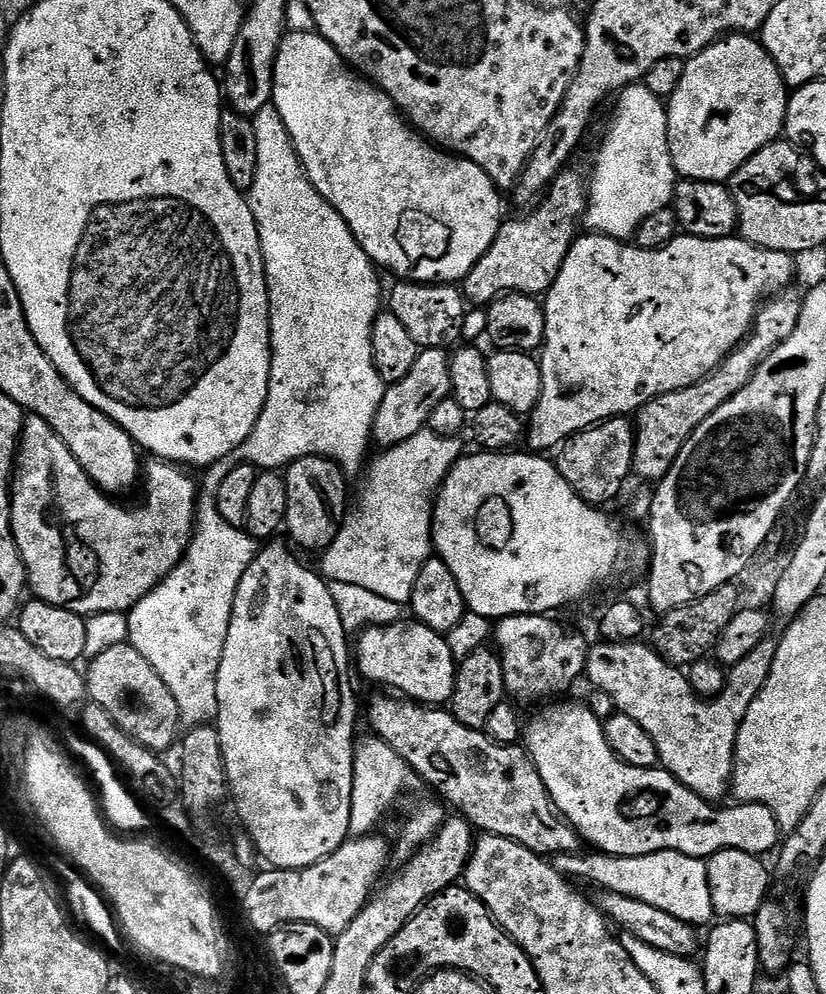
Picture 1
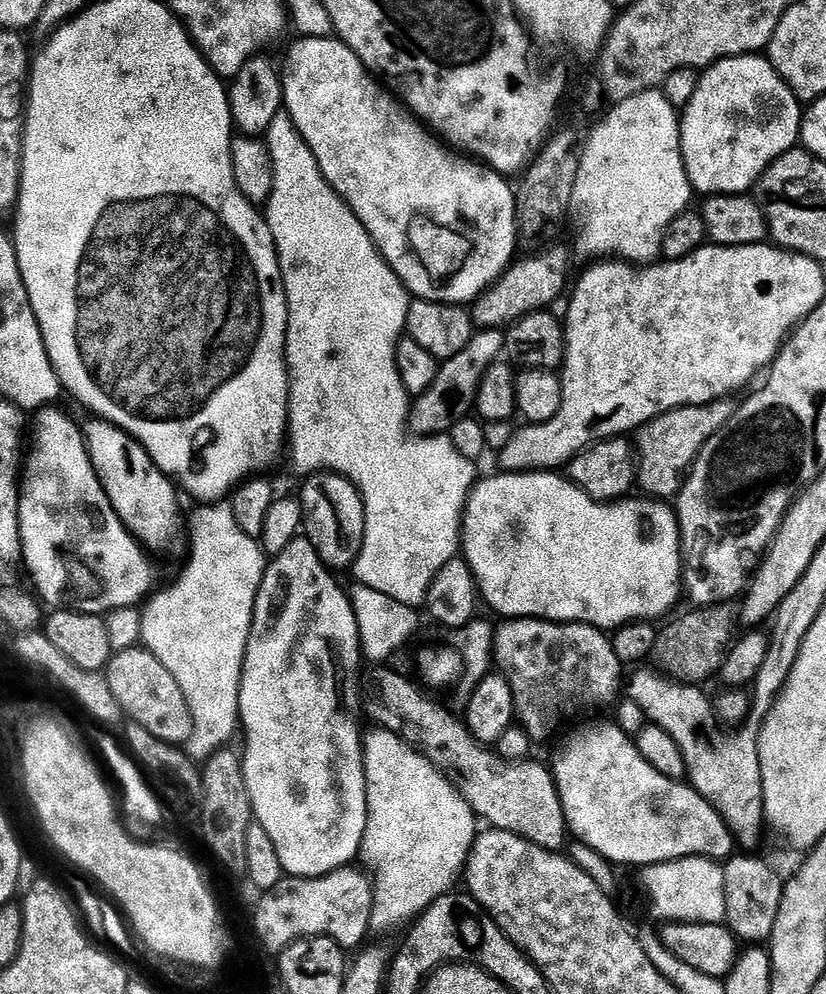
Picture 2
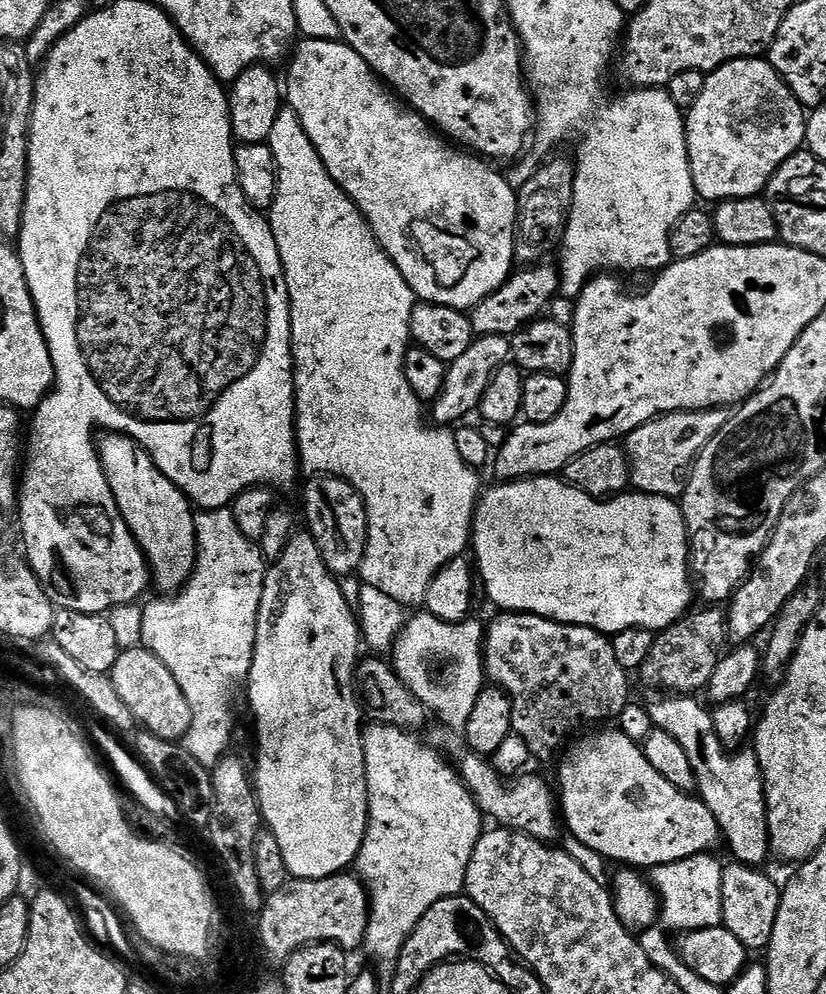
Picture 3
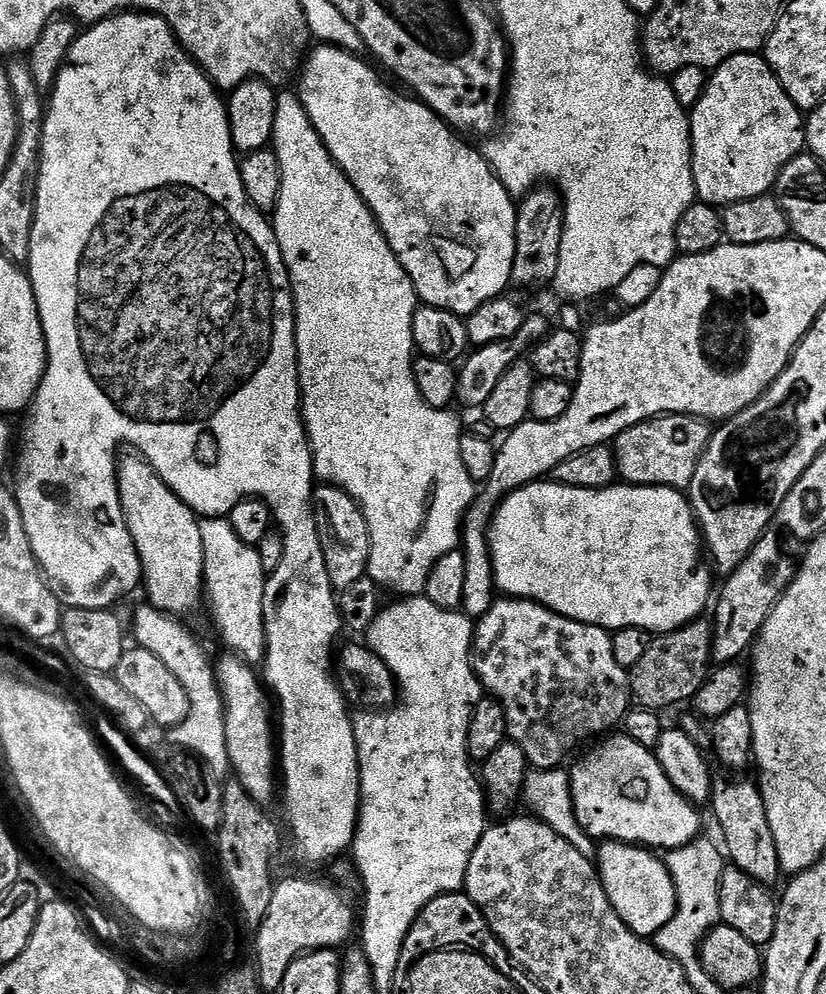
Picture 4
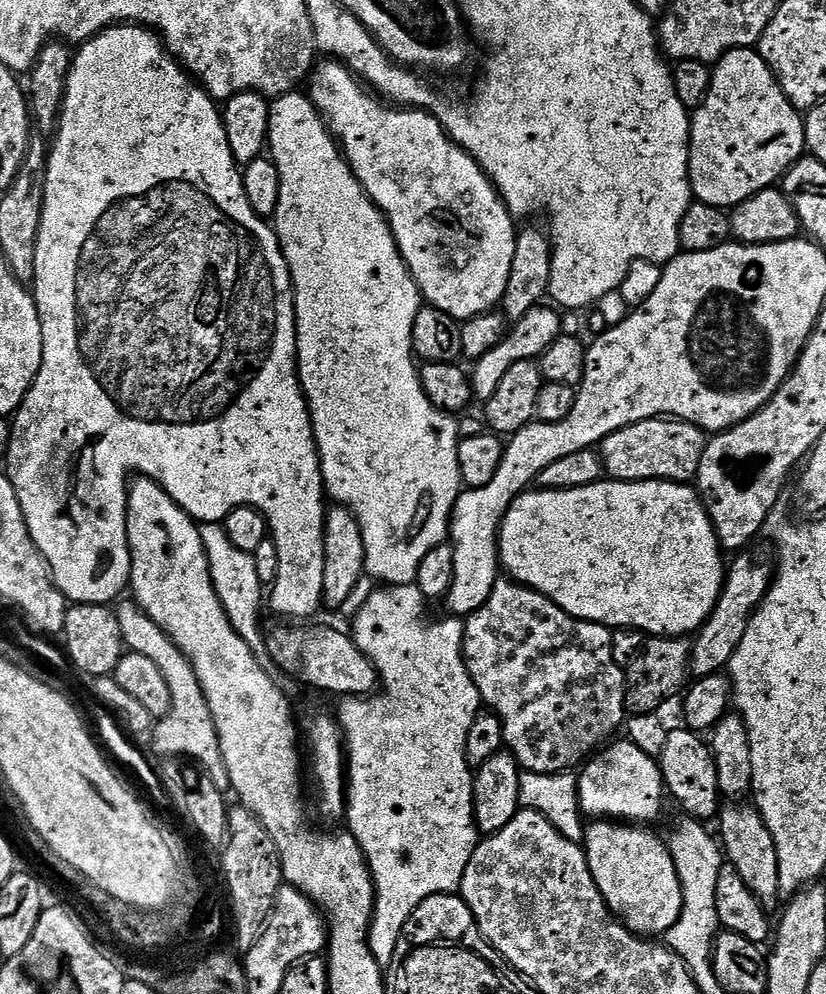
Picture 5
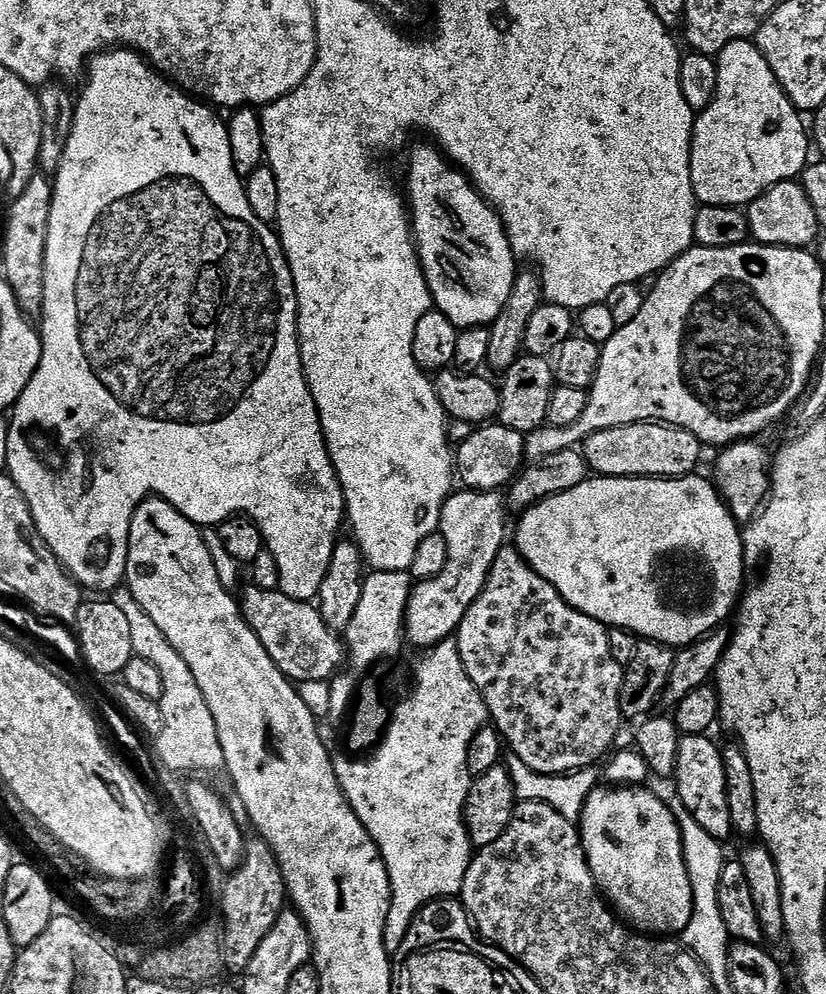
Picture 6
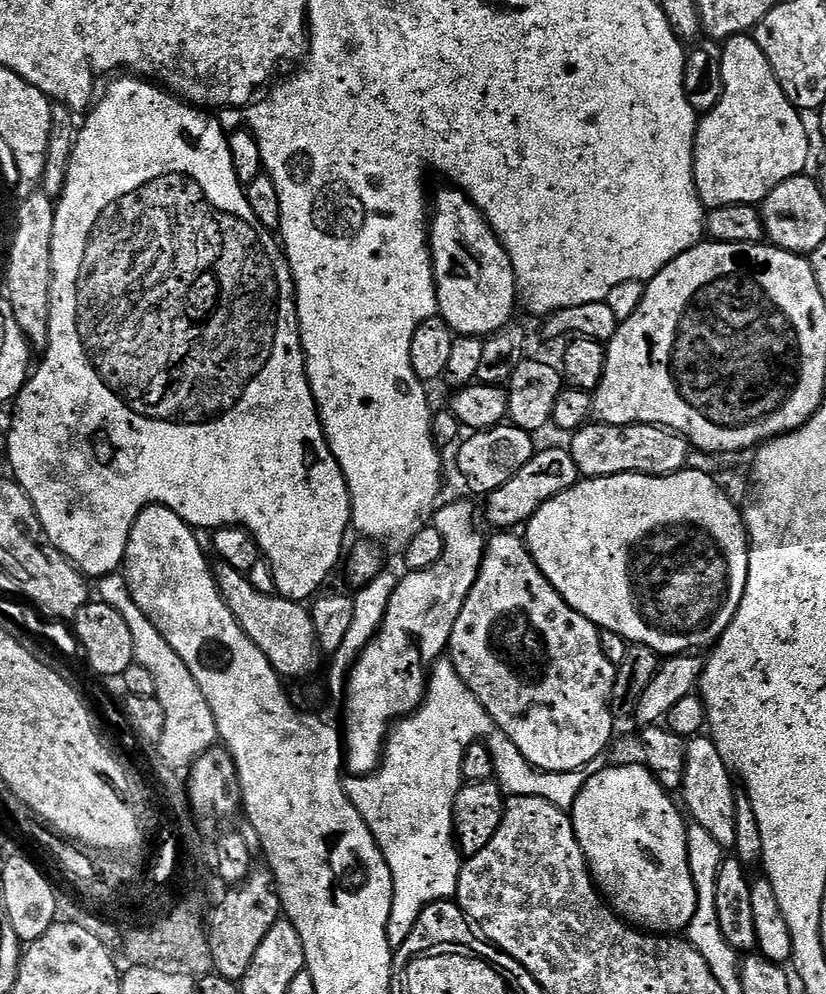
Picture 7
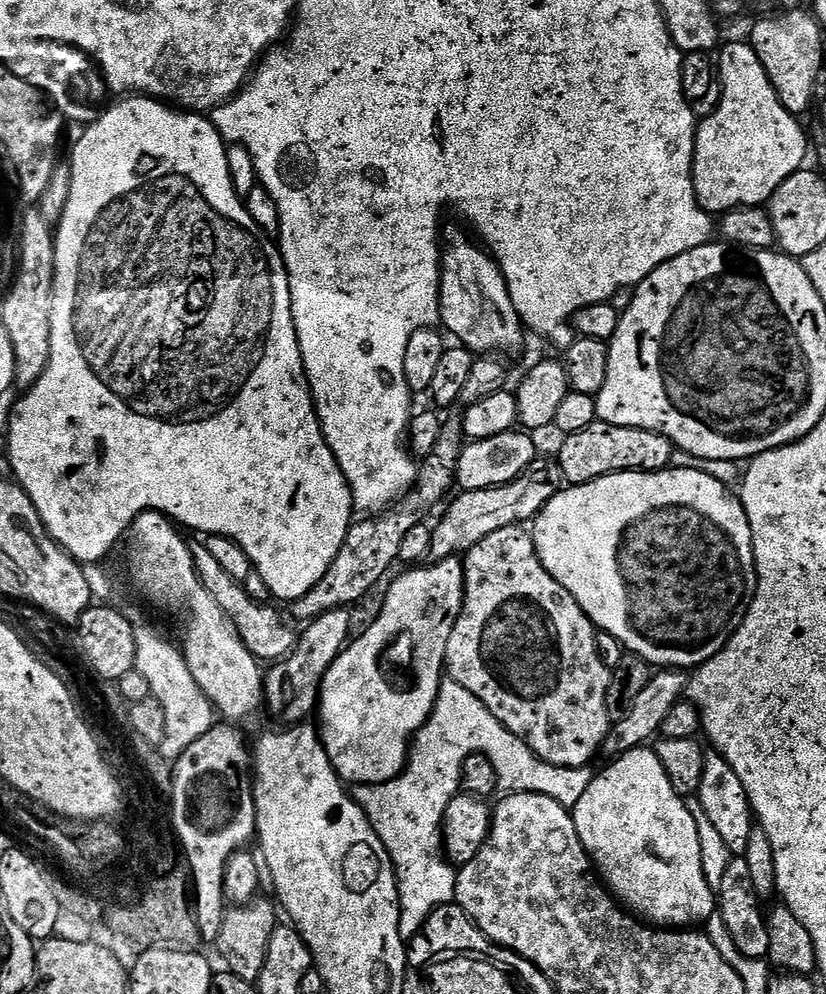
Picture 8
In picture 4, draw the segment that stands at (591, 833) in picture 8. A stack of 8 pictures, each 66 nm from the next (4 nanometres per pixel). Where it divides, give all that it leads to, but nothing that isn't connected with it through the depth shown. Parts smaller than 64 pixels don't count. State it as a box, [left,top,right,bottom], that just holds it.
[594,840,676,938]

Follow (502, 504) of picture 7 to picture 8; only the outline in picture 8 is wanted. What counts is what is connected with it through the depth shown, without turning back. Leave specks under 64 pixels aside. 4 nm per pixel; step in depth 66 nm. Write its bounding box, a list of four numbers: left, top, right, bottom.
[431,458,565,561]

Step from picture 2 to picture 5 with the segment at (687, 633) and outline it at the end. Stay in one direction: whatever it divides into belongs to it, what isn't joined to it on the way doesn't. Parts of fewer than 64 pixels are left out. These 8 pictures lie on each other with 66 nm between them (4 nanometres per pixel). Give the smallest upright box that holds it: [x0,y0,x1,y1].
[624,636,692,716]

